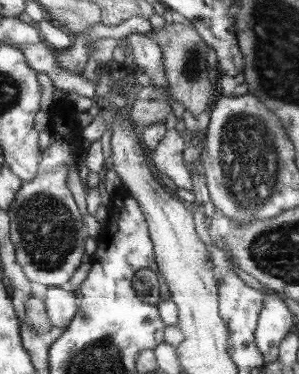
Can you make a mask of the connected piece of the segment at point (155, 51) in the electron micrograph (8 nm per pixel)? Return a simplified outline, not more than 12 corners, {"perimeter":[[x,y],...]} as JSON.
{"perimeter":[[132,33],[133,63],[150,85],[169,83],[160,46],[147,34]]}

